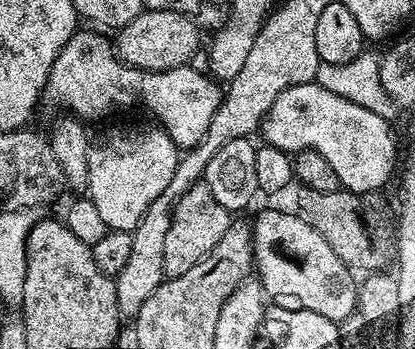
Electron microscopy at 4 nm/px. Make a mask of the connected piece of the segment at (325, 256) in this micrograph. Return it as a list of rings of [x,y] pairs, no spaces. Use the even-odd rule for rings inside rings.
[[[267,208],[251,229],[255,247],[254,271],[263,285],[264,293],[271,296],[288,296],[301,308],[321,314],[336,322],[342,322],[356,311],[357,280],[337,254],[333,254],[329,242],[317,234],[317,230],[298,211],[282,212],[279,208]]]

